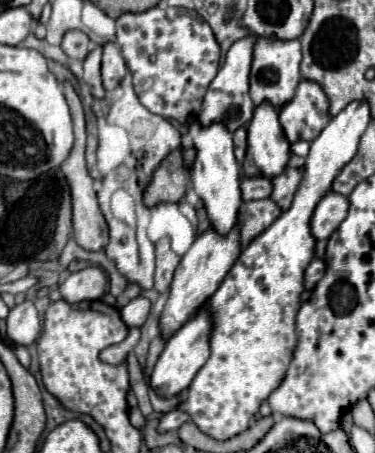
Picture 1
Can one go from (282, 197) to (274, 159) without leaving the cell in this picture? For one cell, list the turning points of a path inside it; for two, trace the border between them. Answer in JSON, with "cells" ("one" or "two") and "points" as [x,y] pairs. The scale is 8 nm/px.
{"cells":"two","points":[[272,180],[274,177],[281,175],[284,172],[284,169],[287,168]]}

